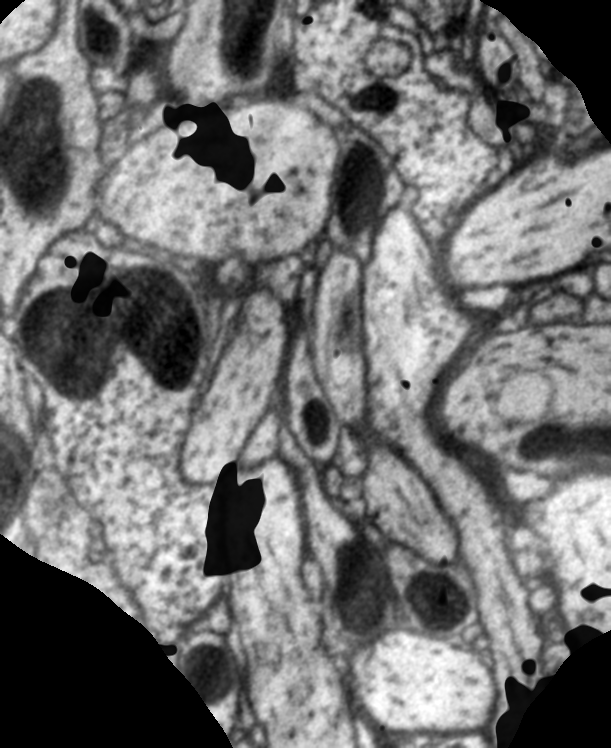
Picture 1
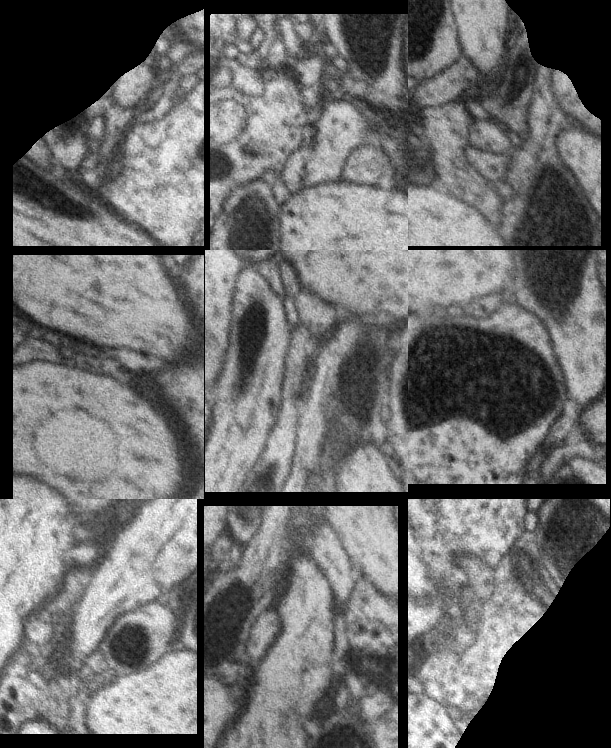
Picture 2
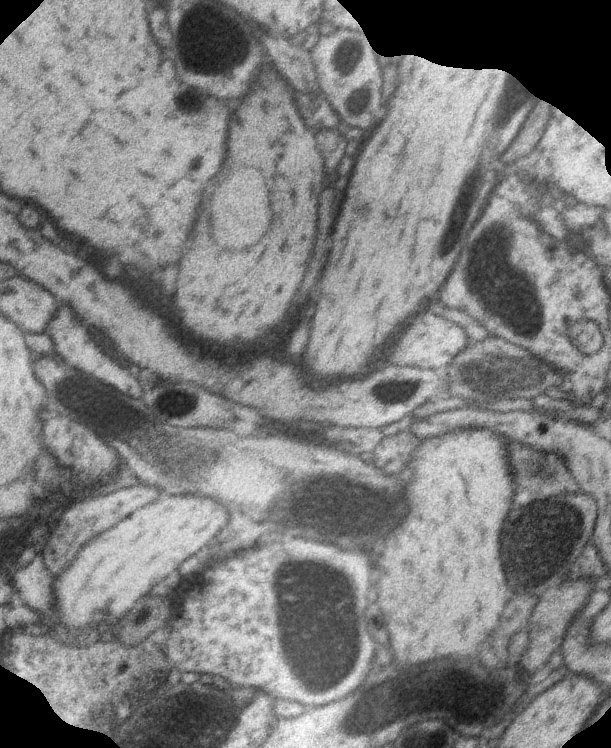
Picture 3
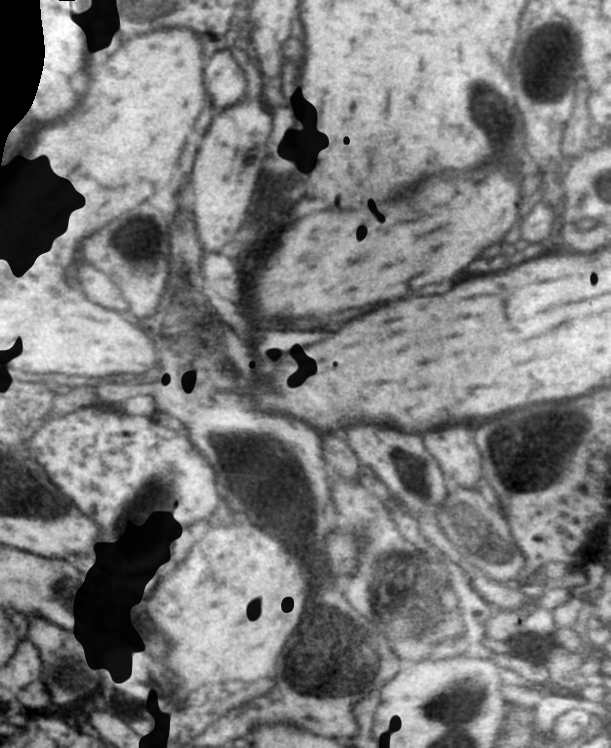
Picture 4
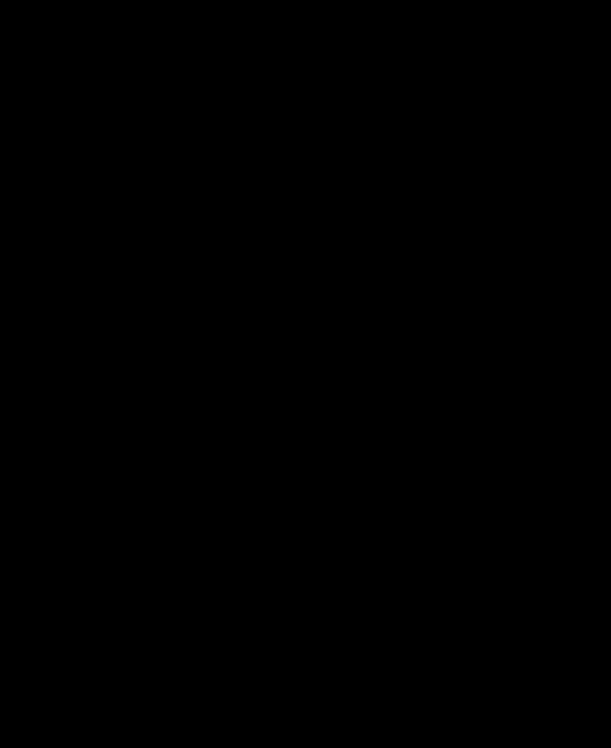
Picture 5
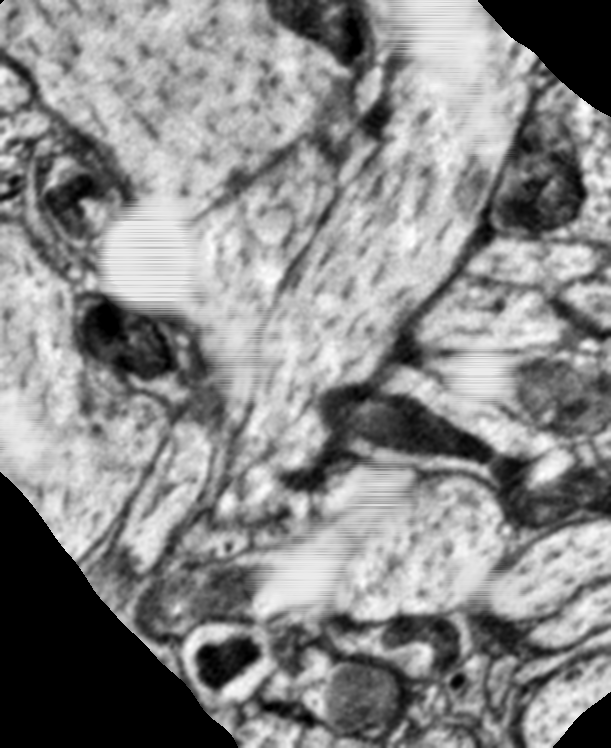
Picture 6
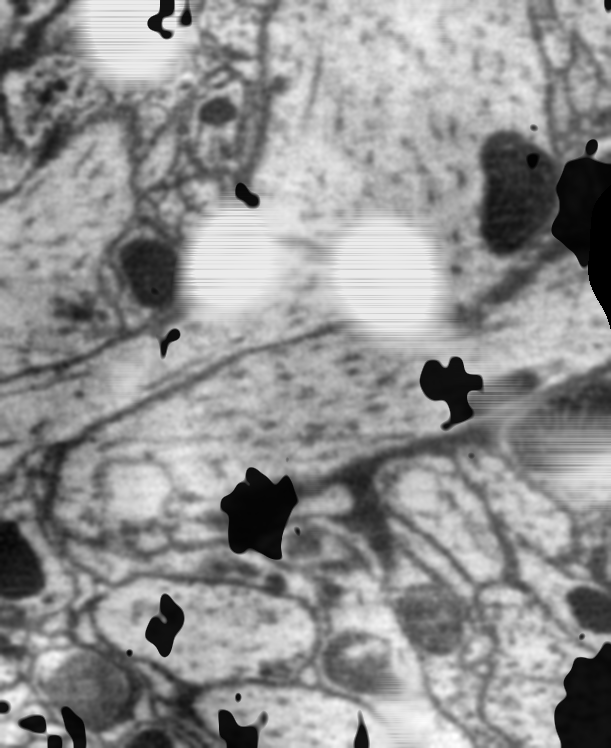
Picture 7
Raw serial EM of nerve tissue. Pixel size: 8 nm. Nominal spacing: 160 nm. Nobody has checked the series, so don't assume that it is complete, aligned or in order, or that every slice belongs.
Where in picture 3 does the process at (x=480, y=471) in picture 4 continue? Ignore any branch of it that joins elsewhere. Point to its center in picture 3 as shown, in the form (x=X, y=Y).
(x=431, y=340)

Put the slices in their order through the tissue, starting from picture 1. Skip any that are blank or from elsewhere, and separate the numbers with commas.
1, 2, 3, 4, 6, 7

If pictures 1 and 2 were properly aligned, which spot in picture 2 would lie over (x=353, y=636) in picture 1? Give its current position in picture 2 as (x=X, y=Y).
(x=210, y=696)

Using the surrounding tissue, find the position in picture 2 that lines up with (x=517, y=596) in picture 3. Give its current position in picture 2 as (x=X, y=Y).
(x=456, y=184)

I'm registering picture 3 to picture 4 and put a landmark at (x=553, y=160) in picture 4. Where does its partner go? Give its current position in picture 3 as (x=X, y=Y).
(x=293, y=84)

